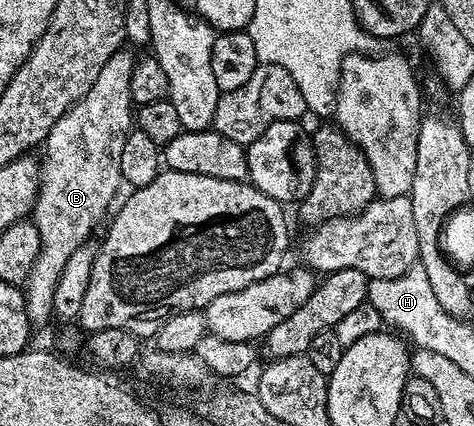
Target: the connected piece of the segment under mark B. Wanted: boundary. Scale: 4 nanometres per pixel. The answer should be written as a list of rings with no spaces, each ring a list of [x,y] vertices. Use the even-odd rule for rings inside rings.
[[[124,48],[109,56],[105,68],[101,68],[97,80],[93,80],[93,88],[89,88],[89,92],[85,92],[85,96],[81,96],[81,100],[77,100],[77,104],[53,124],[41,147],[39,191],[33,211],[33,221],[39,233],[39,251],[23,290],[32,327],[39,328],[52,321],[55,311],[53,292],[57,292],[57,280],[61,280],[69,256],[80,250],[90,239],[87,237],[95,225],[103,217],[108,217],[111,201],[123,182],[121,151],[133,129],[129,76],[133,76],[137,61],[136,55],[131,55],[129,50]]]

